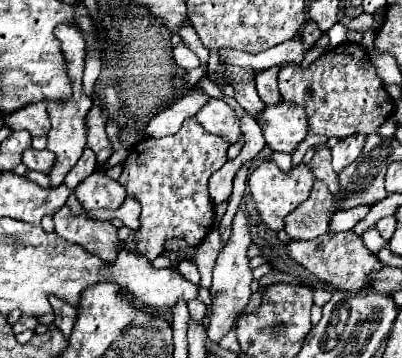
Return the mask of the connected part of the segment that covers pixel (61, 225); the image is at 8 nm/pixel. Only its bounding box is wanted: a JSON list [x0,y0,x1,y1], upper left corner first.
[54,205,124,261]

